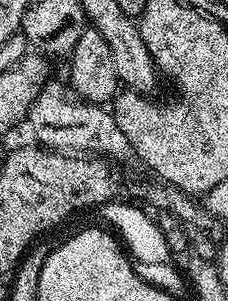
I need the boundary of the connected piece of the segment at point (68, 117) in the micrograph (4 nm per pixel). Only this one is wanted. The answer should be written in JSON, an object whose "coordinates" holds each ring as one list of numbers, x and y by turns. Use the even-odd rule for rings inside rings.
{"coordinates":[[56,79,50,80,41,88,39,94,37,94,36,101,32,103,27,116,27,123,30,123,36,137,34,140,40,146,45,146,50,150,92,154,118,164,129,160,133,161,136,158,134,149,132,149,130,141,124,136,121,128,119,128,118,121,114,118,112,112,102,104,85,101,70,90,64,82,61,83,57,82]]}

